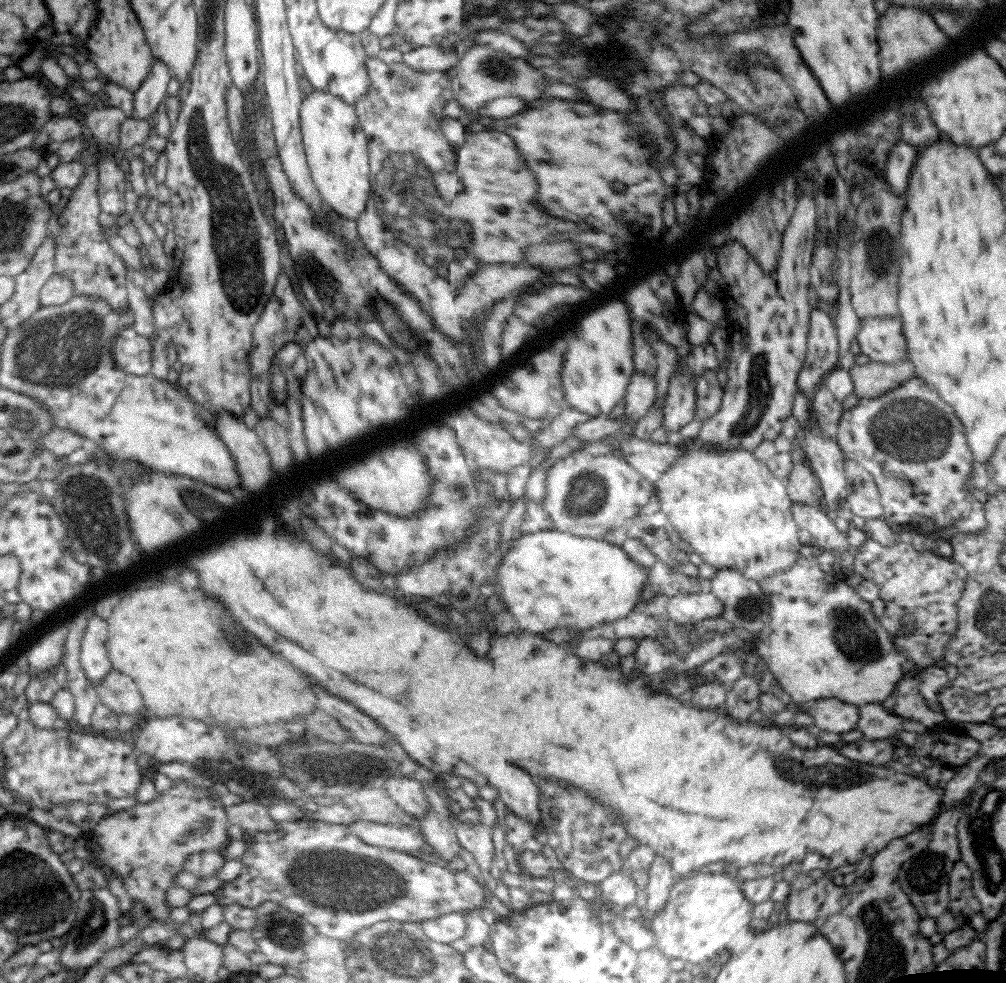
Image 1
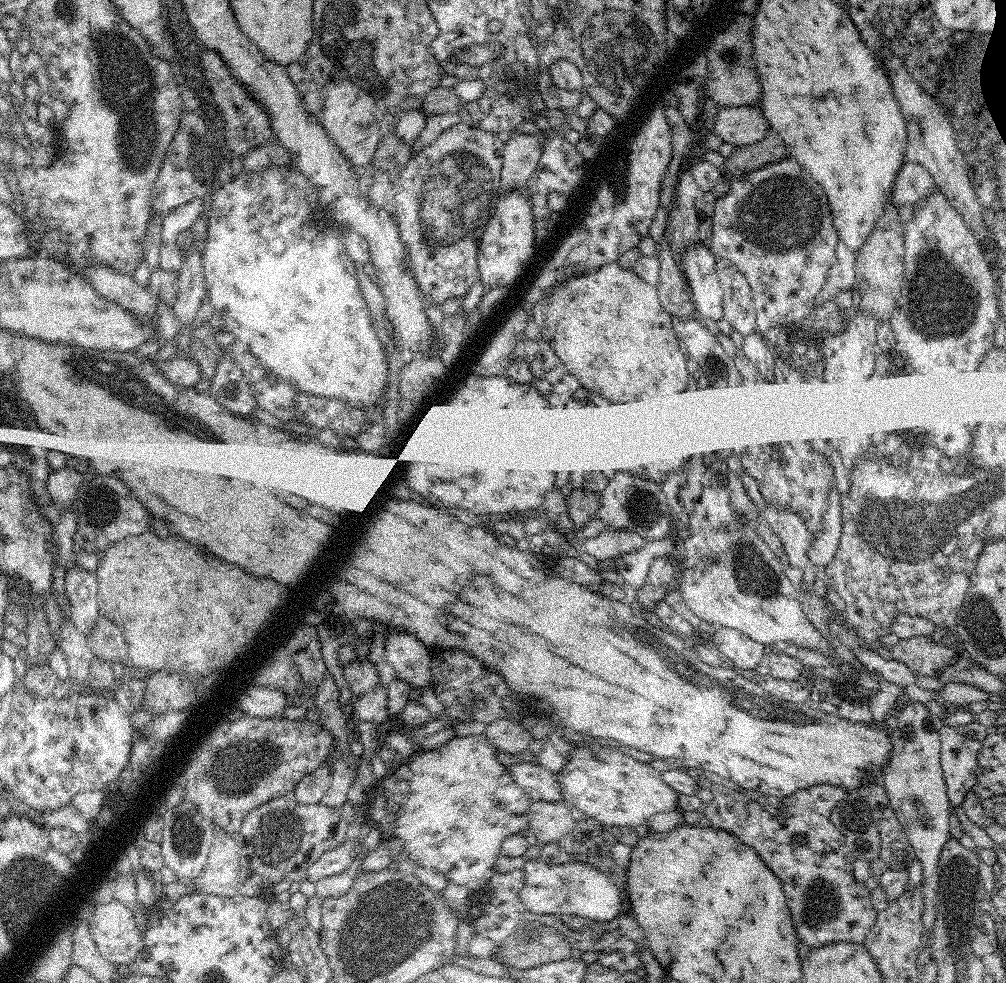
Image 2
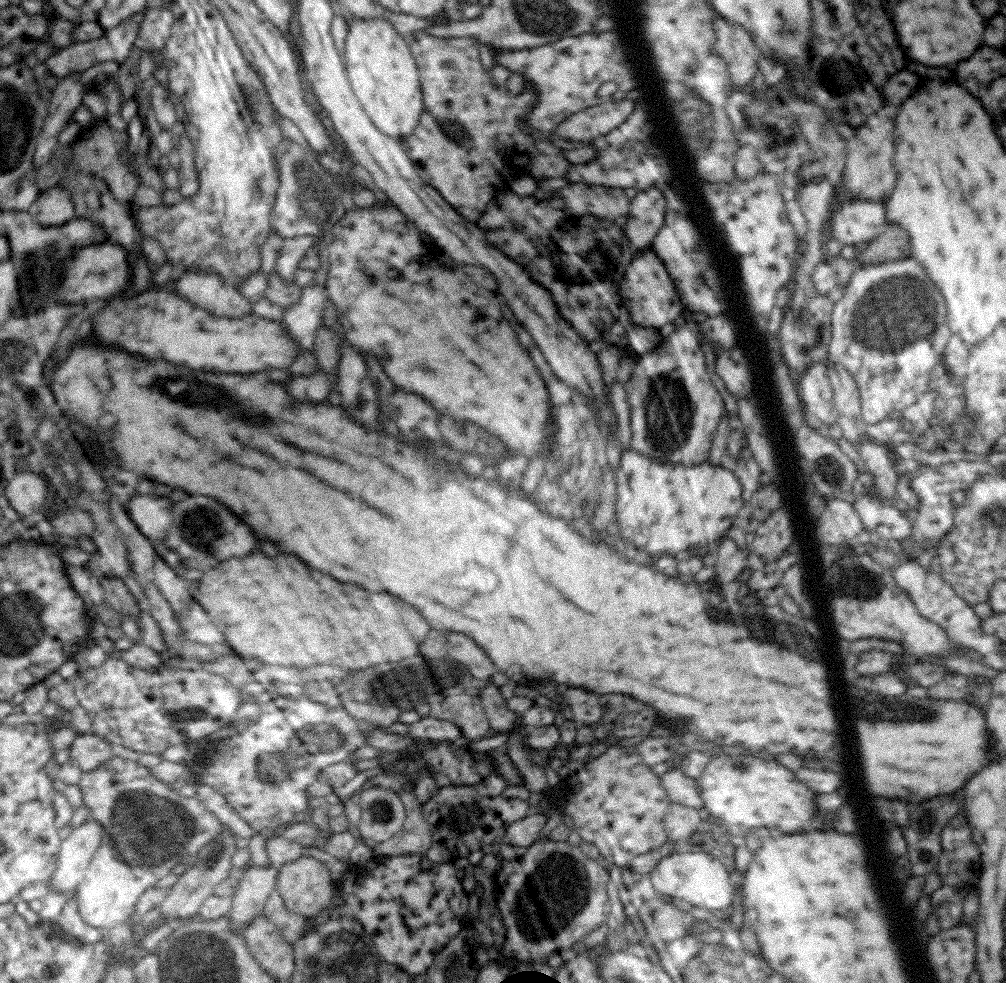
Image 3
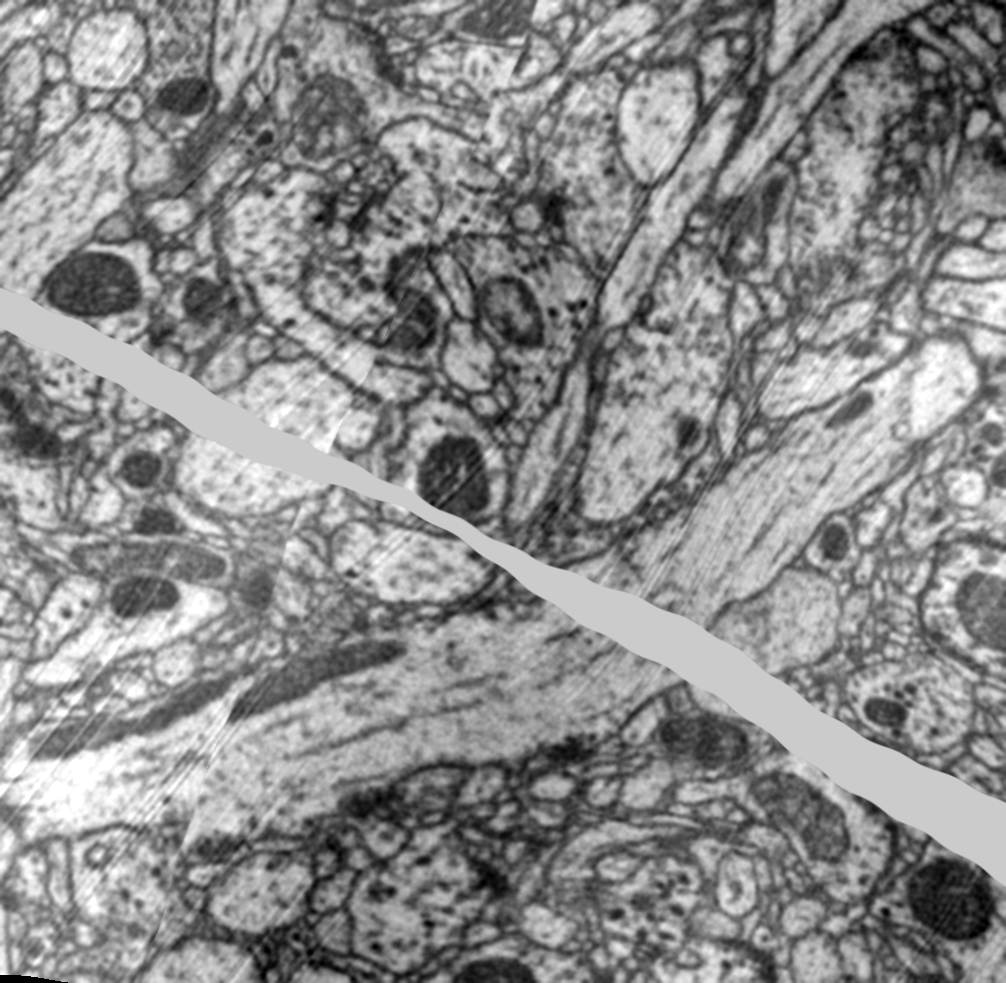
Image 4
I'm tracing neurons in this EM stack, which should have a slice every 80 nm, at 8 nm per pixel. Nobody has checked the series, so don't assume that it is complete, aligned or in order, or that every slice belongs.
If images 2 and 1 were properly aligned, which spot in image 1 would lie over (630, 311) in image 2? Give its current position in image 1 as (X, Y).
(754, 501)

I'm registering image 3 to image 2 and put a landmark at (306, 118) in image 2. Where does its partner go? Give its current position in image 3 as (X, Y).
(415, 180)

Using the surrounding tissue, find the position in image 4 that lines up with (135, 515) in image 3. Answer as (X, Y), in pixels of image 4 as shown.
(875, 519)

